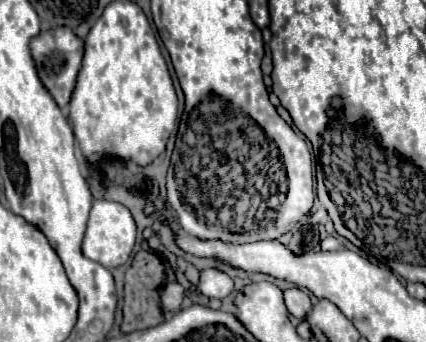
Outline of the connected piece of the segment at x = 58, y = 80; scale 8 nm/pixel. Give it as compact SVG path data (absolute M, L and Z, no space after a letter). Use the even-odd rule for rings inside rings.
M60 26L60 28L50 28L46 32L40 32L40 36L36 36L36 40L32 40L30 48L32 48L32 58L36 64L40 82L44 84L44 88L48 88L48 92L56 100L58 108L64 114L68 114L68 102L70 102L70 96L74 90L74 82L76 82L76 74L80 70L82 56L84 56L84 42L70 28Z

